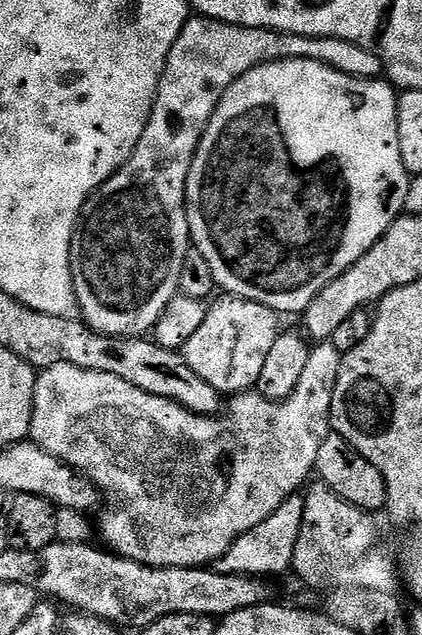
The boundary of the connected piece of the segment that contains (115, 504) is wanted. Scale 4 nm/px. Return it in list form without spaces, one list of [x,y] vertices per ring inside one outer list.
[[[318,341],[310,349],[307,368],[304,369],[299,384],[295,384],[295,390],[291,392],[291,396],[287,396],[281,402],[273,402],[256,392],[234,394],[228,399],[227,409],[216,416],[196,414],[163,396],[151,396],[151,392],[143,392],[143,388],[135,388],[135,384],[127,384],[127,380],[119,376],[111,376],[107,372],[91,372],[87,368],[75,368],[75,364],[55,364],[55,368],[47,368],[37,375],[29,438],[47,452],[51,452],[51,456],[55,456],[60,462],[65,462],[73,470],[85,475],[96,484],[98,491],[104,497],[106,494],[110,498],[109,507],[105,511],[104,509],[100,511],[100,514],[102,513],[102,540],[100,541],[112,553],[119,555],[120,558],[135,560],[144,566],[204,566],[209,568],[224,556],[239,537],[243,536],[243,532],[251,532],[255,524],[263,524],[263,520],[267,520],[267,516],[271,516],[271,512],[275,512],[279,504],[294,497],[310,481],[317,464],[319,448],[323,448],[323,440],[331,433],[329,424],[331,396],[335,392],[335,380],[339,376],[342,357],[333,341]]]

